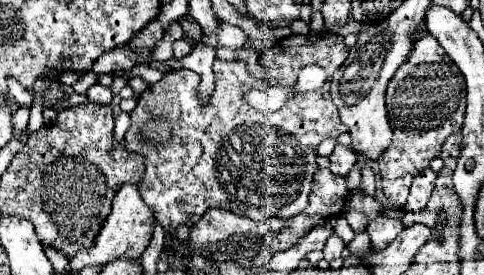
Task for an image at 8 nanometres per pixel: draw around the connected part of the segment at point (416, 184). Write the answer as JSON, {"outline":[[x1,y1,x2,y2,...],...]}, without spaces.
{"outline":[[424,169,418,177,415,177,410,187,406,202,406,211,422,211,430,199,430,193,434,189,436,173,432,169]]}

